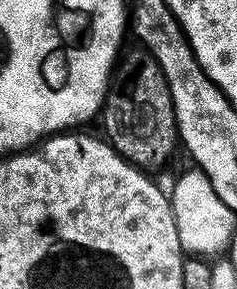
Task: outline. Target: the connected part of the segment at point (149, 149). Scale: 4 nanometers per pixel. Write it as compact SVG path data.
M146 49L131 51L118 60L114 68L114 82L110 84L101 108L101 120L107 130L106 142L118 155L140 169L159 167L175 151L179 129L175 125L173 97L169 81L161 65Z

